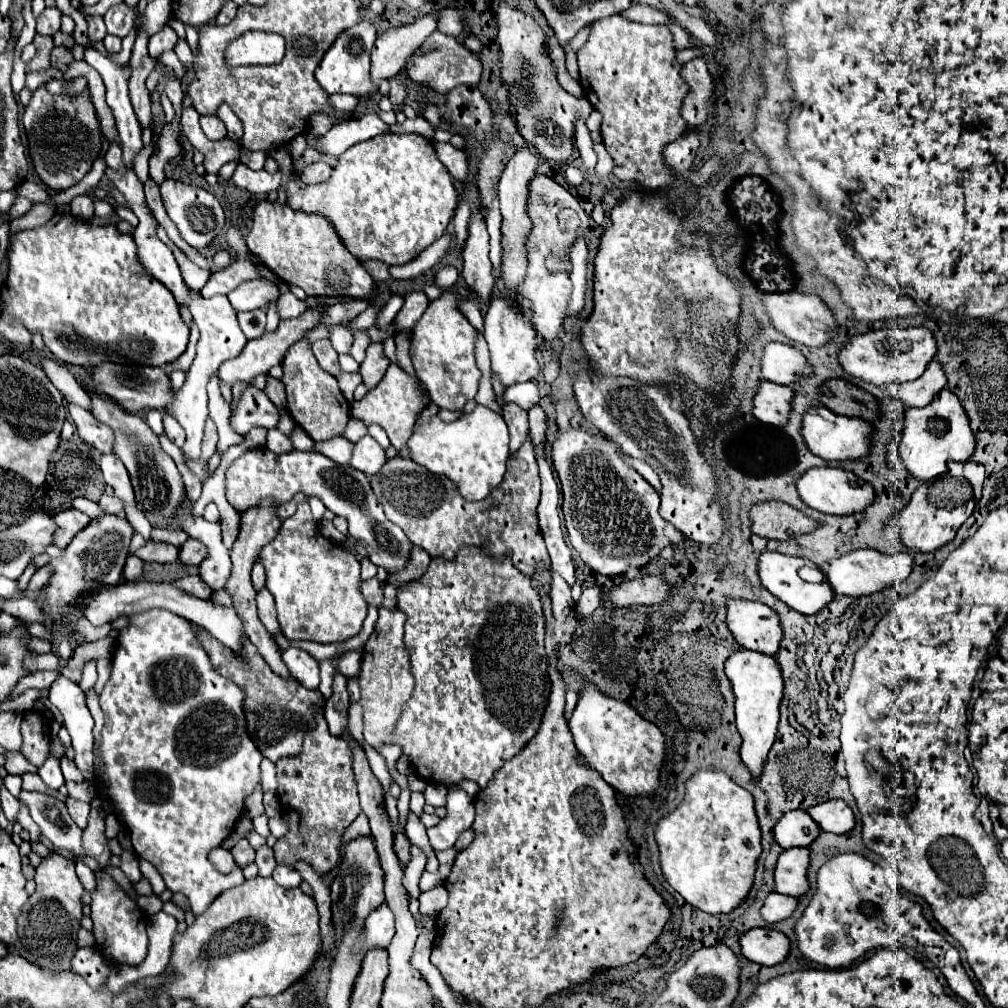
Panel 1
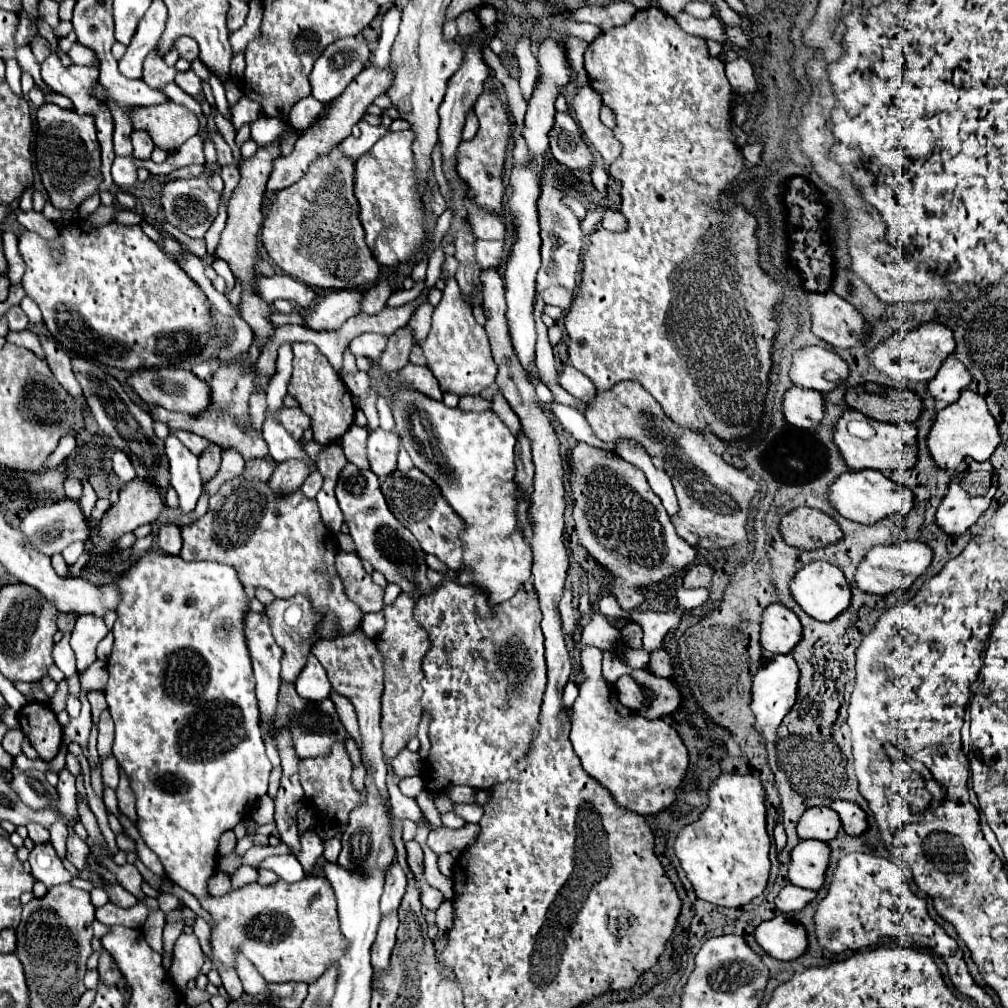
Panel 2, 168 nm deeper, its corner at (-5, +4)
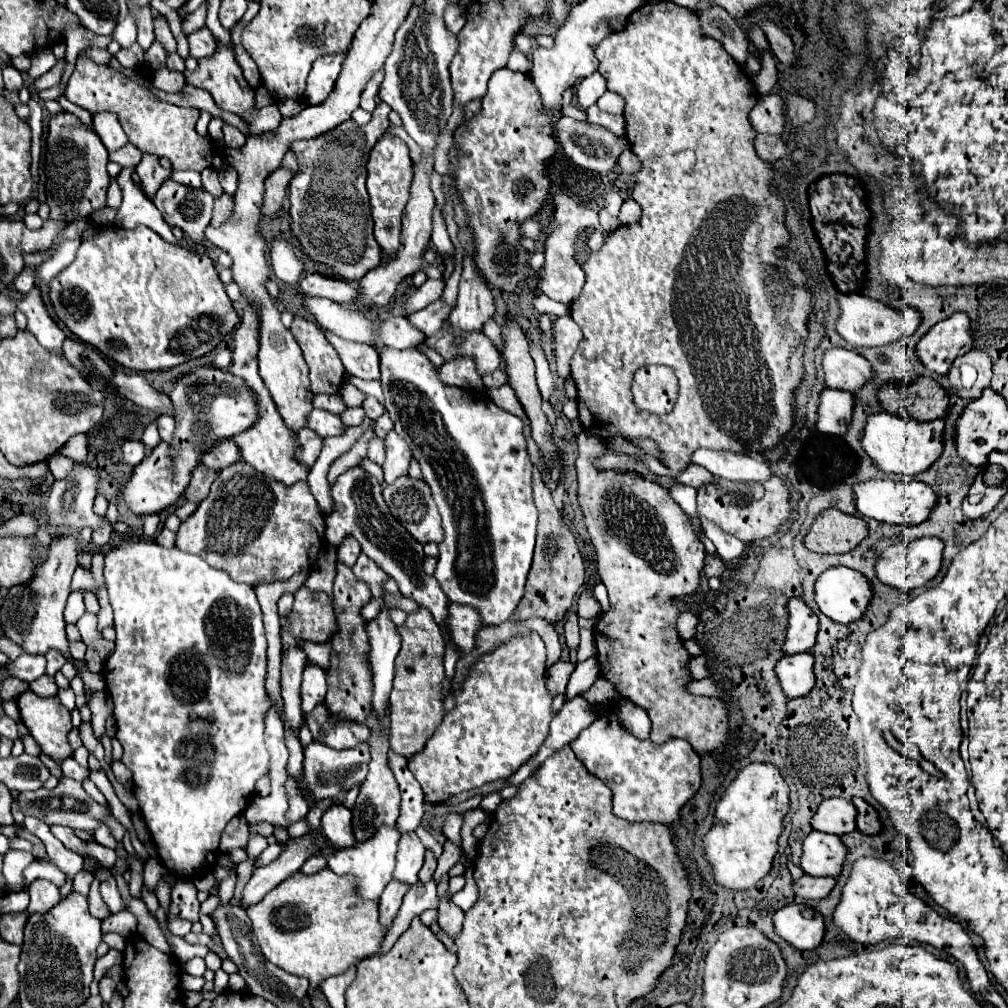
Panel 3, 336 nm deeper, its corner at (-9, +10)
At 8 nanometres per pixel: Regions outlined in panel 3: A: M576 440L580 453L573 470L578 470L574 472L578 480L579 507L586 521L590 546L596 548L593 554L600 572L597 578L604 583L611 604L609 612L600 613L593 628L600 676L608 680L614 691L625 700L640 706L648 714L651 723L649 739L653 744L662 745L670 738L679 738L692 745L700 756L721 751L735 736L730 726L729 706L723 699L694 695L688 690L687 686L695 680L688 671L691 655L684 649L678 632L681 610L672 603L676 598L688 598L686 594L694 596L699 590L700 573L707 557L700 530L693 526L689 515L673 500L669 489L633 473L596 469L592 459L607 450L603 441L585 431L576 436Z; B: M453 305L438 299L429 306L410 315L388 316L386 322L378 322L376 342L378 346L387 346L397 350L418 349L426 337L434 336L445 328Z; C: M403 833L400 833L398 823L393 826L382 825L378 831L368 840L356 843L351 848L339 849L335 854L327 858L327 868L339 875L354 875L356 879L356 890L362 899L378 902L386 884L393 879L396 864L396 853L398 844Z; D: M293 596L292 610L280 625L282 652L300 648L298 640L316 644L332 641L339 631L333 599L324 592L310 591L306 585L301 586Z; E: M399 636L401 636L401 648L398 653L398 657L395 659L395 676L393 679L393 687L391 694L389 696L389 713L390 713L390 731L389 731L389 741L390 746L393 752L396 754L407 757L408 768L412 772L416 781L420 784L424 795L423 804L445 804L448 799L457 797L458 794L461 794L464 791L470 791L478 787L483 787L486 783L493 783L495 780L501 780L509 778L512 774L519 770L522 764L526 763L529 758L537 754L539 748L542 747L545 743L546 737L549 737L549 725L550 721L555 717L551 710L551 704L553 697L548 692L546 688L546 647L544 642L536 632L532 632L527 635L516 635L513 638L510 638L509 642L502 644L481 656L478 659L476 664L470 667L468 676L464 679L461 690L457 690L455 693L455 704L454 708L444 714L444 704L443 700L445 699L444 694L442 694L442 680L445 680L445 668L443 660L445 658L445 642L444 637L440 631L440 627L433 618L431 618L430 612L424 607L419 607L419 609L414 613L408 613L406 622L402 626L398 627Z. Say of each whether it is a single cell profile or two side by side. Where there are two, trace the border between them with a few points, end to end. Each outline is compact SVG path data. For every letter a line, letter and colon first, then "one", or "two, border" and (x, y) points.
A: one
B: two, border (406, 316), (416, 327), (426, 336)
C: one
D: one
E: two, border (444, 714), (440, 725), (427, 740), (425, 746), (407, 757)

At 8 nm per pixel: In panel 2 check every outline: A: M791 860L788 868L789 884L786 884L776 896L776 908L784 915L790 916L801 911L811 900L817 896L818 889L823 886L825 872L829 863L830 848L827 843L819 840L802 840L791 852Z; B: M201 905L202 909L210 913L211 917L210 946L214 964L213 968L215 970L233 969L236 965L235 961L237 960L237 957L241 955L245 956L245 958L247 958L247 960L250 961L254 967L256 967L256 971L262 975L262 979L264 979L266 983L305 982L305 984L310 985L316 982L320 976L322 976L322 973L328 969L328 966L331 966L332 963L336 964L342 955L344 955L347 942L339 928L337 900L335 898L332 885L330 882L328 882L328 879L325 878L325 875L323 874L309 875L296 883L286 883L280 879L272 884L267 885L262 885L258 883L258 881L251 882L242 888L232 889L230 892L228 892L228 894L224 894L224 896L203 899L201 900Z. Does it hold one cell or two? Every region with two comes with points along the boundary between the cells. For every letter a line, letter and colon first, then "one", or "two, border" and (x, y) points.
A: two, border (790, 883), (803, 887), (815, 891)
B: one

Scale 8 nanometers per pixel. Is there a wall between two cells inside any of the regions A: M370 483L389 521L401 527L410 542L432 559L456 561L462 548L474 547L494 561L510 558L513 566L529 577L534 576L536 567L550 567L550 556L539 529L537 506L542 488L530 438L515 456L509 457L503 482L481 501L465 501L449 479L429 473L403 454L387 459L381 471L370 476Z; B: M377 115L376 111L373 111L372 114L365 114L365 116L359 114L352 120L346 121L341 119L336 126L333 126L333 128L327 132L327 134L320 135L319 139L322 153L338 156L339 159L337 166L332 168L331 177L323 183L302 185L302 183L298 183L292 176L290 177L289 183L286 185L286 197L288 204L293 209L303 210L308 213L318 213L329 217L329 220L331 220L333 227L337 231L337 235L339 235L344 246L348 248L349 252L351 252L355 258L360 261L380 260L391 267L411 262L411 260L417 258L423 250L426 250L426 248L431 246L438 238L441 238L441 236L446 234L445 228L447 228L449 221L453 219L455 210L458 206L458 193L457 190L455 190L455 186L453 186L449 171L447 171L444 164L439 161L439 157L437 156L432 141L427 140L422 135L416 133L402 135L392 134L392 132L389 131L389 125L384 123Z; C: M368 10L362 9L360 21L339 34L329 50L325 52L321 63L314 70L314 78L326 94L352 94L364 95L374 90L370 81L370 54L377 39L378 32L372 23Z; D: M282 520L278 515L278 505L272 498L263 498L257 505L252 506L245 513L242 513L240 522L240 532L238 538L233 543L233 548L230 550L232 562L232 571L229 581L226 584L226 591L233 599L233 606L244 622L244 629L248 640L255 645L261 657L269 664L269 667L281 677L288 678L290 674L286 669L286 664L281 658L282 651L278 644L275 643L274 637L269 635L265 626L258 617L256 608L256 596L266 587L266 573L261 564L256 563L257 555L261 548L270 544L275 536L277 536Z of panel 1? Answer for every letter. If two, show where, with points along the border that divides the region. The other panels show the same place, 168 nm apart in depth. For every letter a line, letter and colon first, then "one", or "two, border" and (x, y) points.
A: one
B: two, border (388, 131), (378, 133), (351, 145), (338, 157)
C: one
D: two, border (255, 562), (251, 569), (250, 578), (252, 585), (258, 592)

